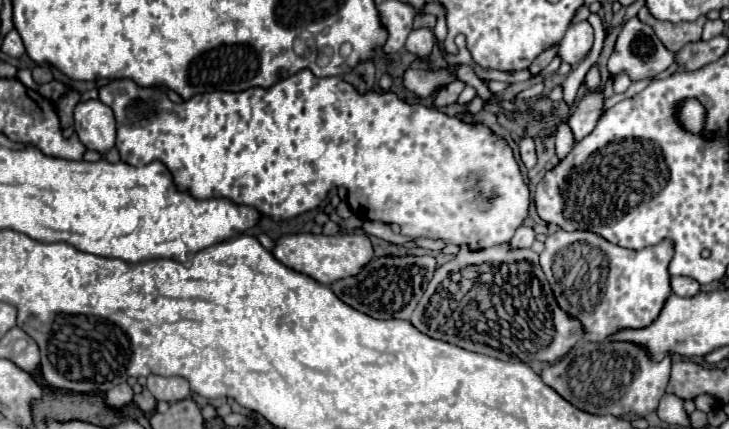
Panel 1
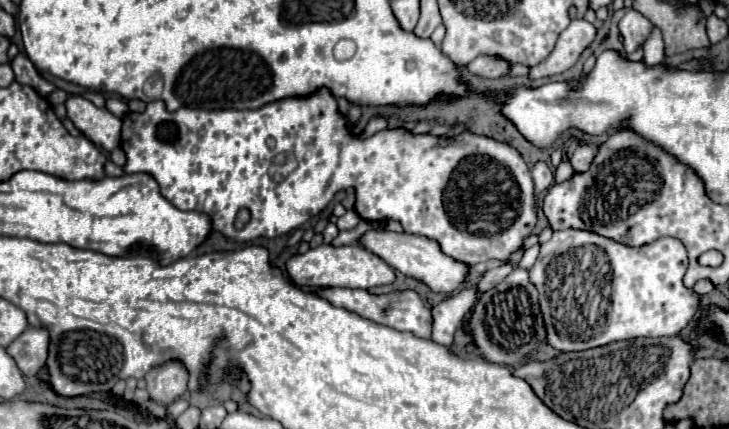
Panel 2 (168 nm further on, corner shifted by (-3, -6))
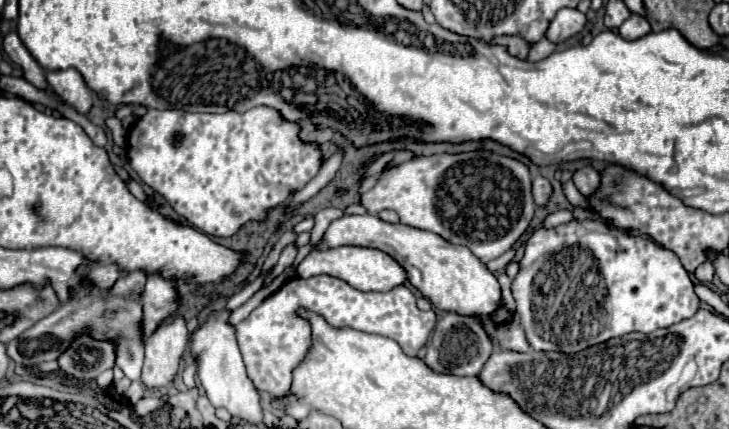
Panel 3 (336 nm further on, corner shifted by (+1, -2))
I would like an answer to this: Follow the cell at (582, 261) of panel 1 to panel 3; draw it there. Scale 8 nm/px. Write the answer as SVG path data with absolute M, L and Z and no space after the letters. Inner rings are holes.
M586 219L570 221L554 229L536 229L526 241L520 273L512 281L512 291L522 329L532 349L578 353L632 331L650 333L692 317L700 309L694 283L674 251L654 243L650 237L630 235L610 225Z

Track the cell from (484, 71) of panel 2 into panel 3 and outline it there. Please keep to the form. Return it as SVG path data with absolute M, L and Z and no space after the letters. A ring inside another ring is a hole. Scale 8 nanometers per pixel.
M502 35L502 37L494 37L490 45L502 45L510 51L510 55L514 55L516 59L526 59L528 51L530 51L530 45L520 39L520 37L510 37L510 35Z

